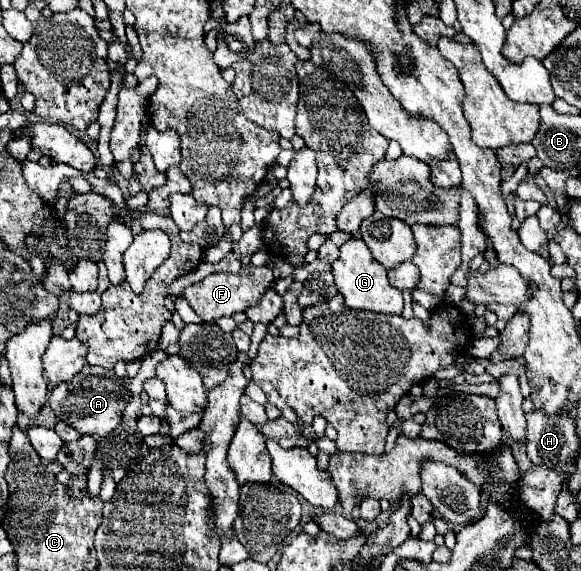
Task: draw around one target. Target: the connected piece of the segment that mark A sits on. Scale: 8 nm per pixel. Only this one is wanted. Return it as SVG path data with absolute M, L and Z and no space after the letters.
M85 364L83 370L77 372L73 380L57 384L53 388L53 392L49 396L49 406L53 408L57 418L61 418L65 424L73 426L79 434L107 436L121 424L123 410L131 400L129 384L131 384L129 378L119 378L111 368Z

